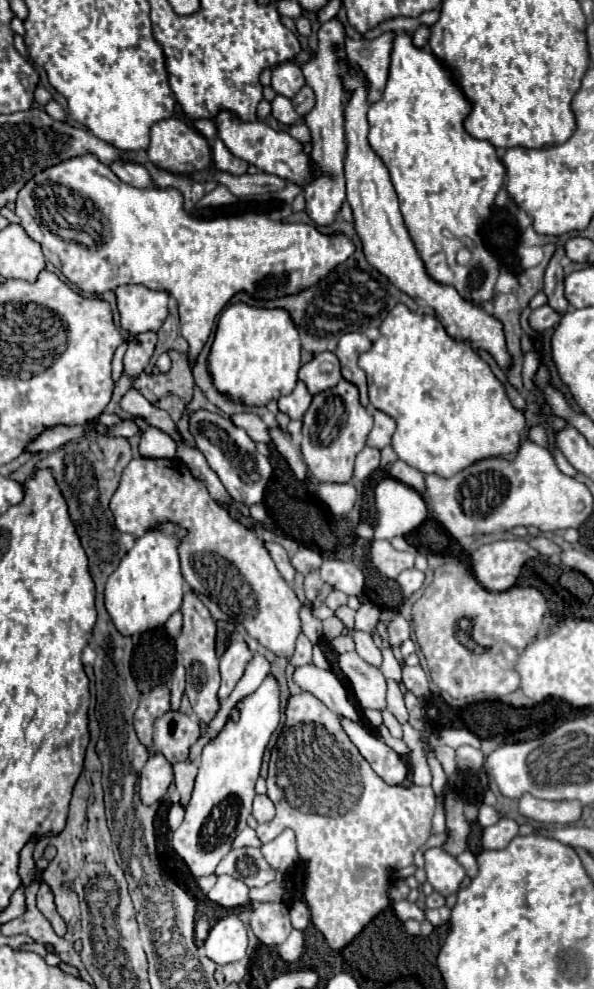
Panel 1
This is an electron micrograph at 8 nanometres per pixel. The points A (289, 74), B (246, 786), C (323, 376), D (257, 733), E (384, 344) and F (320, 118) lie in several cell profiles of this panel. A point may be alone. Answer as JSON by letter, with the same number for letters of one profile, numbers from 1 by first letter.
{"A":1,"B":2,"C":3,"D":2,"E":4,"F":5}

